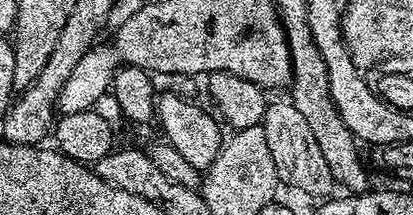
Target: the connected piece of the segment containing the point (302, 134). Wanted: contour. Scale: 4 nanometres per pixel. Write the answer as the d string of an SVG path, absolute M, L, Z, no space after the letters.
M290 101L268 102L261 126L265 133L265 142L269 145L269 157L273 157L273 169L277 169L277 177L284 188L292 187L293 190L304 191L307 195L323 195L319 197L330 196L334 192L331 190L336 190L335 178L329 165L325 165L325 157L317 146L317 140L313 138L313 132L305 117L297 113Z

